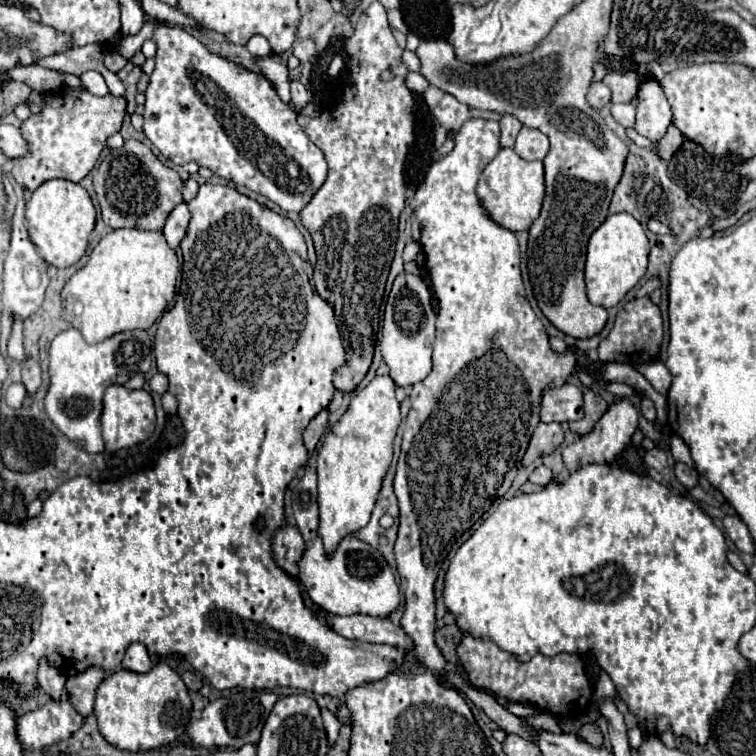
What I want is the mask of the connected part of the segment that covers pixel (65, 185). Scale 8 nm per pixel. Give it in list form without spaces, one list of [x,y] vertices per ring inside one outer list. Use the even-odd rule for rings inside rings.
[[[50,179],[42,183],[26,203],[26,221],[30,239],[36,245],[40,257],[58,269],[66,269],[84,257],[90,233],[94,229],[96,209],[88,191],[78,183],[68,183],[66,179]]]

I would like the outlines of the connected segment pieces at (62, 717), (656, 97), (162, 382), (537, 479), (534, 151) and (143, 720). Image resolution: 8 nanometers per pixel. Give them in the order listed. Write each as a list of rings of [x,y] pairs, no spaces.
[[[68,697],[64,701],[50,701],[36,711],[24,713],[16,719],[16,737],[24,749],[42,749],[68,739],[72,731],[82,727],[84,717],[70,705]]]
[[[648,79],[640,83],[638,93],[630,101],[636,107],[636,123],[634,129],[648,137],[652,143],[662,139],[668,125],[672,123],[670,103],[656,79]]]
[[[156,373],[156,375],[152,375],[152,379],[148,381],[150,383],[150,389],[154,391],[154,393],[166,393],[168,391],[168,377],[164,375],[164,373]]]
[[[538,465],[534,471],[532,471],[532,475],[530,475],[530,483],[536,483],[536,485],[548,485],[550,481],[552,481],[552,471],[548,469],[548,467],[544,467],[544,465]]]
[[[522,127],[514,145],[514,151],[528,161],[534,159],[544,159],[548,153],[550,145],[548,145],[548,137],[544,133],[540,133],[538,129],[530,129],[530,127]]]
[[[166,663],[154,665],[148,673],[118,669],[96,689],[94,715],[102,735],[114,747],[124,751],[150,751],[174,743],[184,735],[190,721],[192,701],[180,675]]]

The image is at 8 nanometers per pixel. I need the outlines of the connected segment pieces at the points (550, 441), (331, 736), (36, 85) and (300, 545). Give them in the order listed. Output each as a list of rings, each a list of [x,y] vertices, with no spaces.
[[[538,423],[536,431],[532,433],[530,445],[522,459],[522,465],[532,465],[536,459],[552,453],[564,441],[564,431],[560,423]]]
[[[320,709],[320,715],[322,715],[322,721],[324,721],[324,727],[326,727],[326,733],[328,733],[328,741],[334,743],[338,739],[338,731],[340,731],[340,721],[334,713],[330,713],[328,709]]]
[[[28,65],[28,67],[14,67],[14,69],[6,69],[4,71],[6,77],[14,79],[14,81],[22,81],[28,87],[32,87],[34,91],[46,91],[46,89],[56,89],[62,87],[62,75],[58,71],[52,69],[44,69],[40,65]]]
[[[282,525],[272,537],[272,557],[274,563],[284,569],[288,575],[298,575],[298,561],[304,553],[304,539],[294,525]]]

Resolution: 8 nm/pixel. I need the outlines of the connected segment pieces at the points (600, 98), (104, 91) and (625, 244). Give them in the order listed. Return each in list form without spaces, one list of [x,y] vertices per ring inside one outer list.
[[[600,81],[600,83],[592,83],[590,89],[588,89],[588,95],[586,95],[588,103],[598,111],[602,109],[604,105],[610,103],[610,89]]]
[[[86,71],[84,75],[80,75],[80,81],[84,83],[84,87],[88,91],[92,91],[94,95],[108,95],[108,85],[104,81],[104,77],[98,71]]]
[[[614,213],[590,235],[586,251],[586,291],[592,305],[614,307],[646,273],[648,237],[644,227],[630,213]]]

